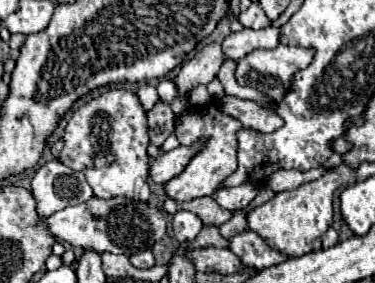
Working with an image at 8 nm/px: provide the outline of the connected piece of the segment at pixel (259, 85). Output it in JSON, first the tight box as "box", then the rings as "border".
{"box":[236,45,314,103],"border":[[[278,45],[276,49],[256,49],[250,55],[246,55],[244,59],[238,61],[236,79],[238,79],[240,85],[254,87],[254,89],[262,91],[264,95],[268,95],[272,101],[278,103],[290,91],[294,73],[300,71],[300,69],[306,69],[312,63],[312,57],[314,57],[314,49],[310,49],[310,47]]]}

